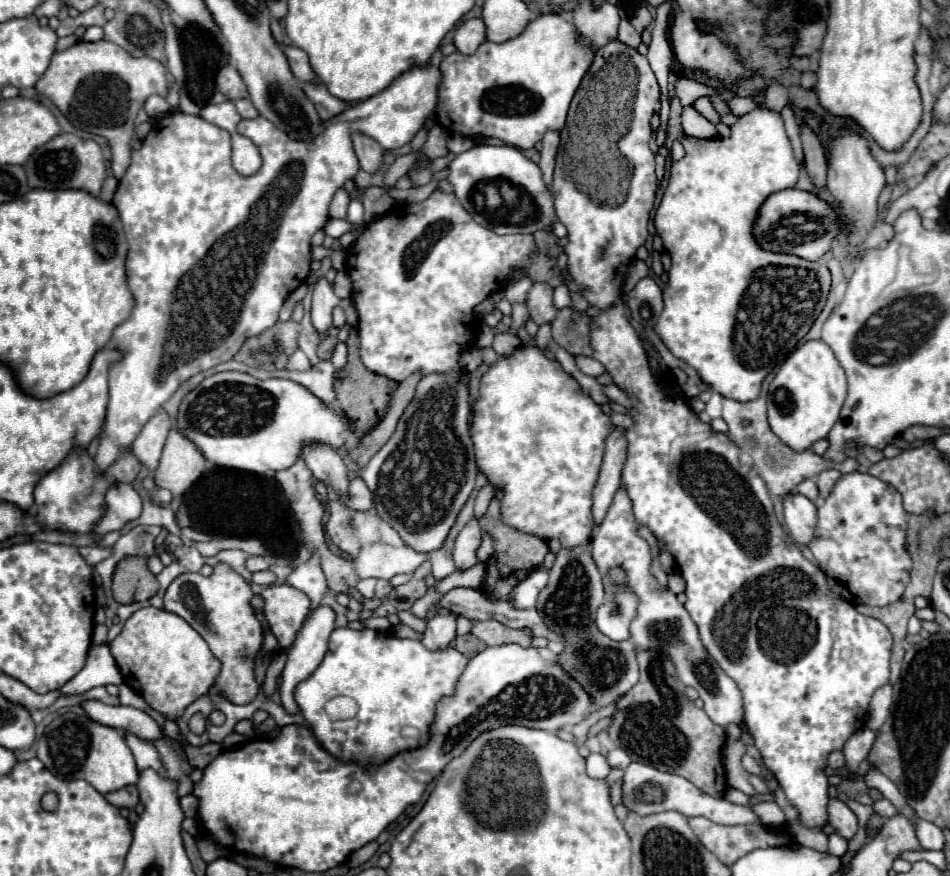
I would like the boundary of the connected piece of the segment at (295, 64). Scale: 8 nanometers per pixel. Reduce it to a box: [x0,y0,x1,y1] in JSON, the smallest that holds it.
[285,47,317,83]

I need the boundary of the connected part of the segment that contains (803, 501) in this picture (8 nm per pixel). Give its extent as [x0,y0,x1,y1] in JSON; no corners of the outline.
[783,493,817,547]

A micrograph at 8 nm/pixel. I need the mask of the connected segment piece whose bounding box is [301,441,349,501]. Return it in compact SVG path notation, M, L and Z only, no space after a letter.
M309 441L309 443L305 443L301 457L307 463L307 467L313 471L313 475L319 481L335 487L345 501L347 485L349 485L349 471L345 467L341 455L325 443Z

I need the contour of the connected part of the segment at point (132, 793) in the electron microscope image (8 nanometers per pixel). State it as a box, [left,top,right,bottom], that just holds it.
[105,785,139,809]

